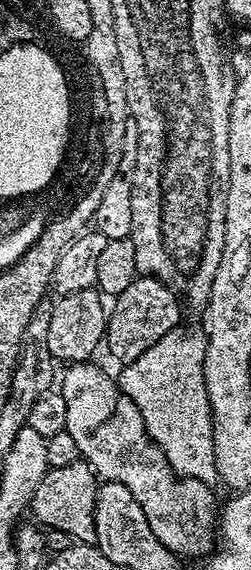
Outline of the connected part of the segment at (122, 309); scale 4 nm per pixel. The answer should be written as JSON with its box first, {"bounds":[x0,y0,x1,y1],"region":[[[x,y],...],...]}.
{"bounds":[103,275,183,364],"region":[[[149,275],[131,281],[131,285],[127,285],[127,289],[123,289],[112,303],[103,343],[106,348],[109,346],[111,354],[121,358],[122,364],[138,359],[144,351],[151,349],[151,345],[155,345],[155,341],[174,331],[182,322],[183,303],[177,292]]]}

